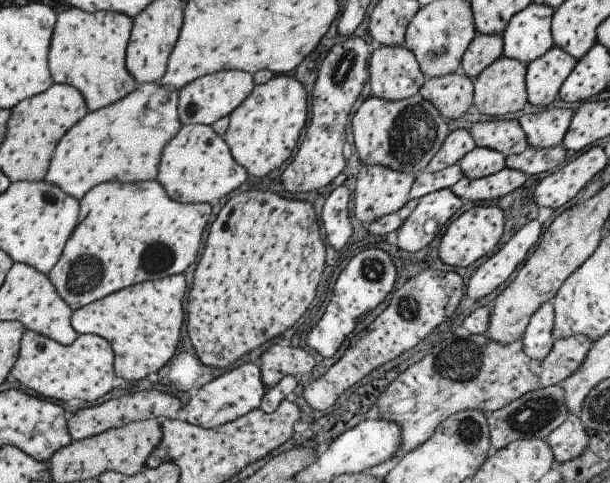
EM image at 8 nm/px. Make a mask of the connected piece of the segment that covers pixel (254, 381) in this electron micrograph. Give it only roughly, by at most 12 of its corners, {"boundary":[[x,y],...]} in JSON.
{"boundary":[[244,363],[202,385],[184,407],[205,429],[259,408],[259,364]]}

